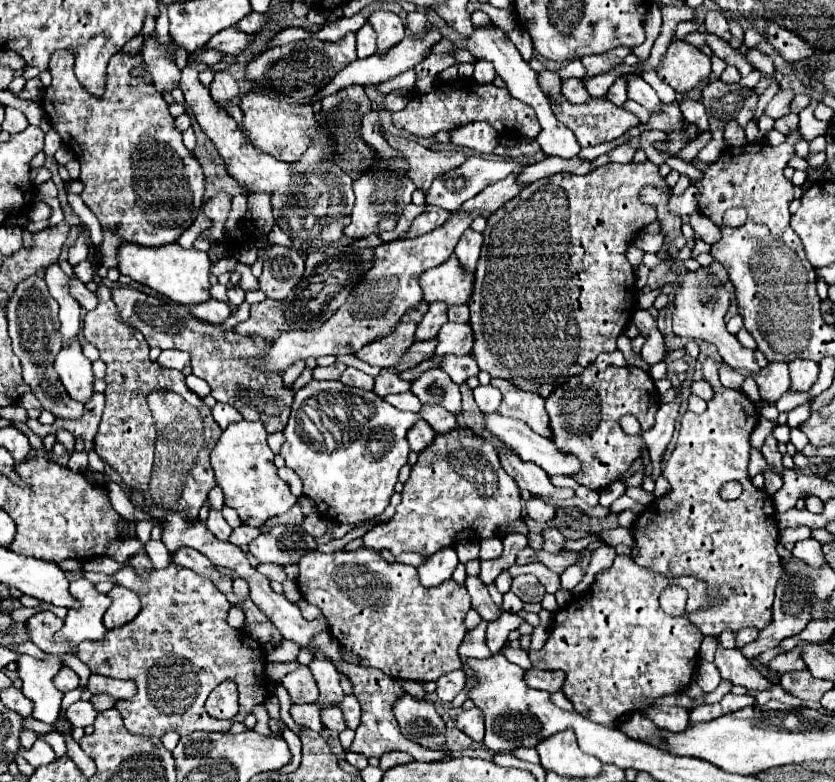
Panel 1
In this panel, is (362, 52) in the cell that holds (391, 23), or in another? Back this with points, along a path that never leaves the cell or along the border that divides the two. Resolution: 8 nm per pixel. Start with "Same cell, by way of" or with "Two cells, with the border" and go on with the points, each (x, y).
Two cells, with the border (366, 23), (369, 23), (373, 27), (373, 30), (375, 30), (375, 32), (377, 33), (378, 53)

